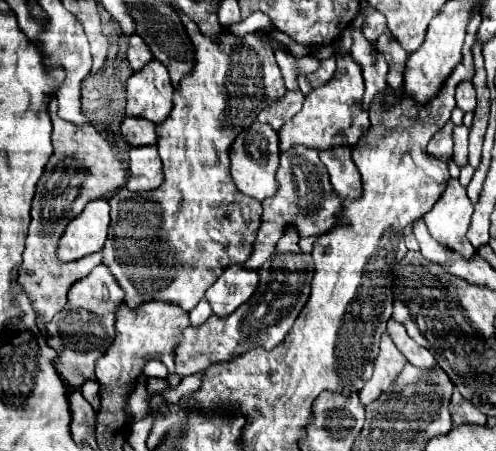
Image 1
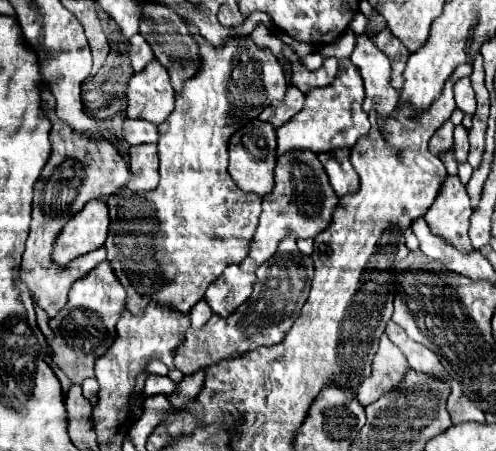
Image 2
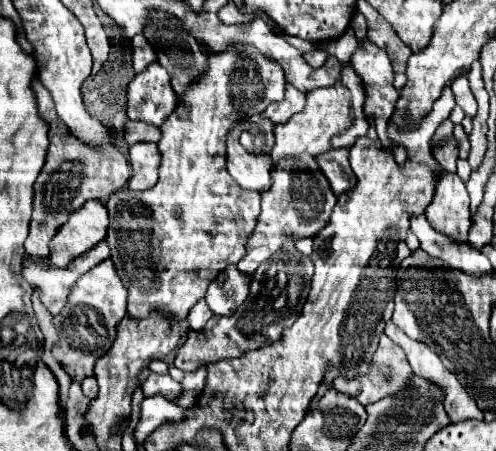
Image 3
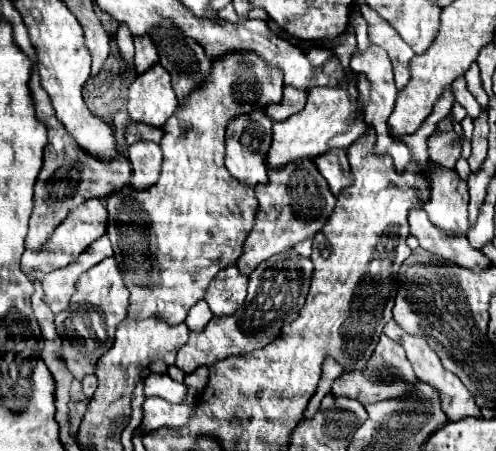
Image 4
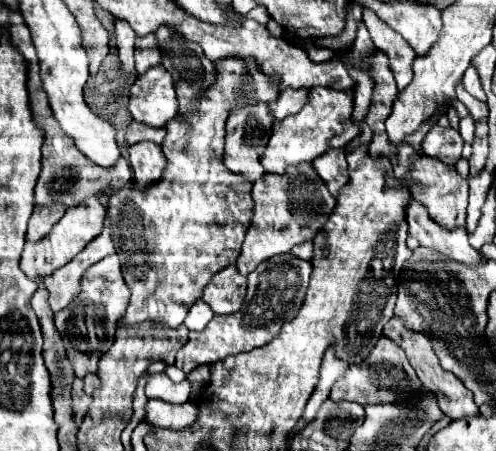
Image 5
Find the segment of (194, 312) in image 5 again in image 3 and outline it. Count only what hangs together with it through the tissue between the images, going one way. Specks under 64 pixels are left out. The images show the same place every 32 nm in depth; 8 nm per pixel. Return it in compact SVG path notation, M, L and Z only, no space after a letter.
M200 300L200 302L190 310L190 314L188 314L188 322L190 322L190 328L192 328L192 330L204 328L204 324L206 324L210 318L212 318L212 312L210 312L210 308L208 308L208 304L206 304L204 300Z

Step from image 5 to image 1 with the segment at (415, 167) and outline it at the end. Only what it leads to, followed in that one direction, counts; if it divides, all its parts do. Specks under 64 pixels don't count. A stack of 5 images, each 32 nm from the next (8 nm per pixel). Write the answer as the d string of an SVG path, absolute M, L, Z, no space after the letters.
M450 180L444 196L424 216L424 222L434 240L464 258L472 258L476 254L476 248L472 248L466 238L472 212L474 206L466 196L466 188L462 188L458 180Z

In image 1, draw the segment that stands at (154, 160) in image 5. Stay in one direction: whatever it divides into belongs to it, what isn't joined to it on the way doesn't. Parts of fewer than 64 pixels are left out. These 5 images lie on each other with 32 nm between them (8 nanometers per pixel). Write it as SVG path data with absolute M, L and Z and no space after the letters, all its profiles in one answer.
M156 146L130 148L126 188L130 192L148 192L156 190L162 184L162 180L164 180L164 170Z

